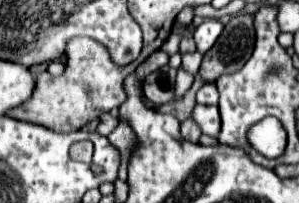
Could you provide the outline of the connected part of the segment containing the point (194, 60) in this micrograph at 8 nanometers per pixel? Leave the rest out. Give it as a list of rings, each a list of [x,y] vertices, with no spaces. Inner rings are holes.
[[[184,53],[182,55],[182,67],[188,71],[190,69],[190,73],[198,73],[198,67],[200,67],[200,61],[202,61],[202,53]]]

